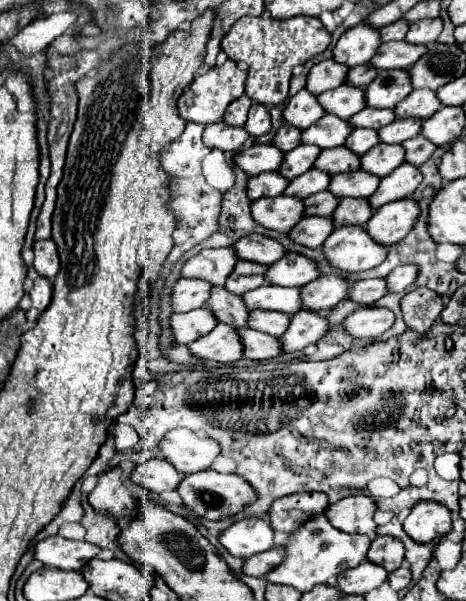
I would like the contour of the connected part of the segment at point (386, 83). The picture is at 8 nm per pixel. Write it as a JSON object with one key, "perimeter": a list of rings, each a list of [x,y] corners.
{"perimeter":[[[380,70],[366,86],[366,104],[372,108],[394,108],[412,92],[408,70]]]}

